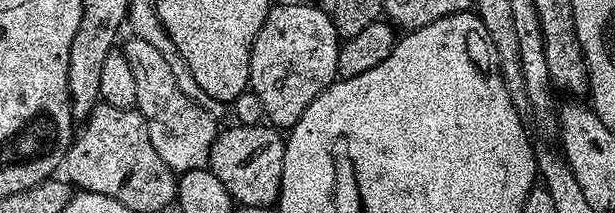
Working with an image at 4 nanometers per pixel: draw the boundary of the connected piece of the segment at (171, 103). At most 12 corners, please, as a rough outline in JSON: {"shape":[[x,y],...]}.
{"shape":[[130,36],[135,108],[174,174],[204,169],[219,132],[163,55]]}

